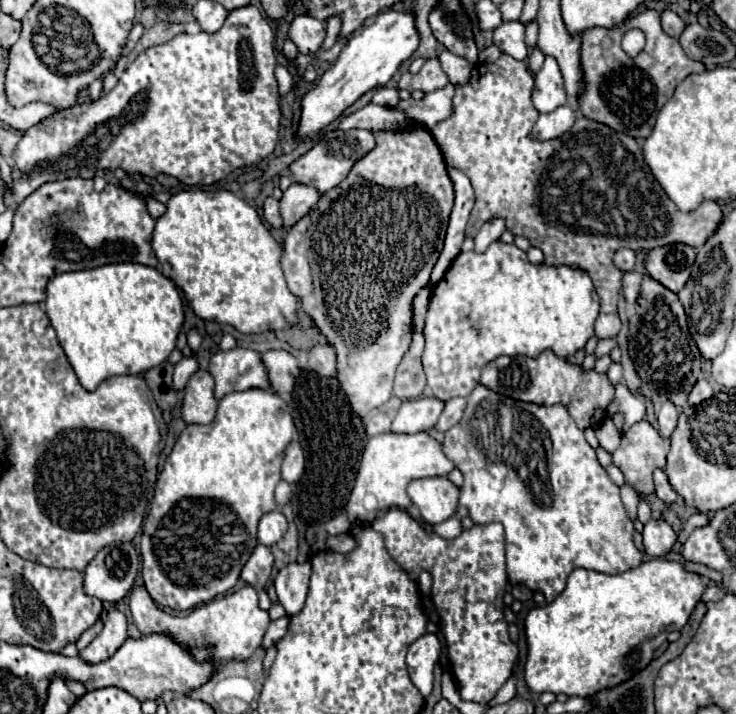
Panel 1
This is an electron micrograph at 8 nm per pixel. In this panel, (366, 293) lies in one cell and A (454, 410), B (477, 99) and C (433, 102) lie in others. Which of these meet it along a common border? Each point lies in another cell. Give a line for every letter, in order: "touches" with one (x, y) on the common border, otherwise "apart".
A: apart
B: touches (439, 147)
C: touches (422, 124)

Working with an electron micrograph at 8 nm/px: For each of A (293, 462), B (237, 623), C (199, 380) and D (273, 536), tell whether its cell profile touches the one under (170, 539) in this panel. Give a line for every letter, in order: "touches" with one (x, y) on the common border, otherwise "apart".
A: touches (283, 457)
B: touches (189, 609)
C: touches (207, 423)
D: touches (258, 522)

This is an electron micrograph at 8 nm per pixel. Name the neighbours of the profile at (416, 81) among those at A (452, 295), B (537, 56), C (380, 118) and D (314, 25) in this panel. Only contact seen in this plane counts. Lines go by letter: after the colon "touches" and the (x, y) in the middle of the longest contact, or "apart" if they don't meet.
A: apart
B: apart
C: apart
D: apart

